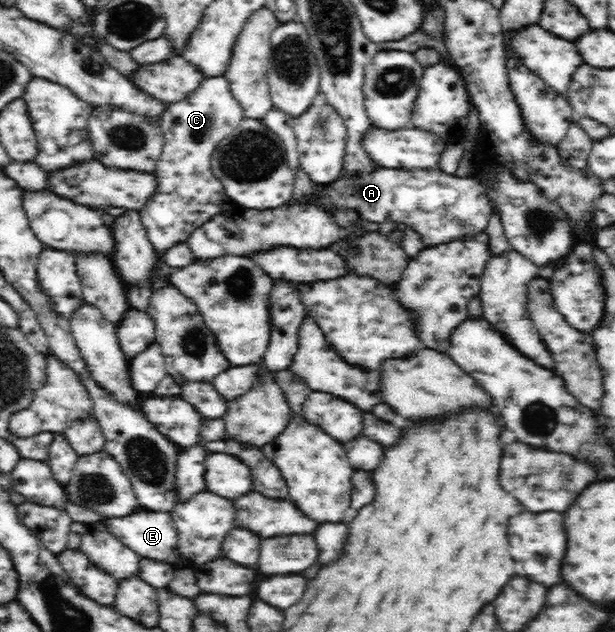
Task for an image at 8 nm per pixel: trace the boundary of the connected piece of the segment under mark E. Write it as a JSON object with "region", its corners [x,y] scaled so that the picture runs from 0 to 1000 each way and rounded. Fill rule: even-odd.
{"region":[[[223,807],[197,820],[176,820],[171,835],[176,835],[185,850],[190,850],[197,859],[203,859],[210,869],[216,869],[231,884],[281,892],[296,881],[288,869],[288,837],[281,832],[280,816],[273,810]]]}

